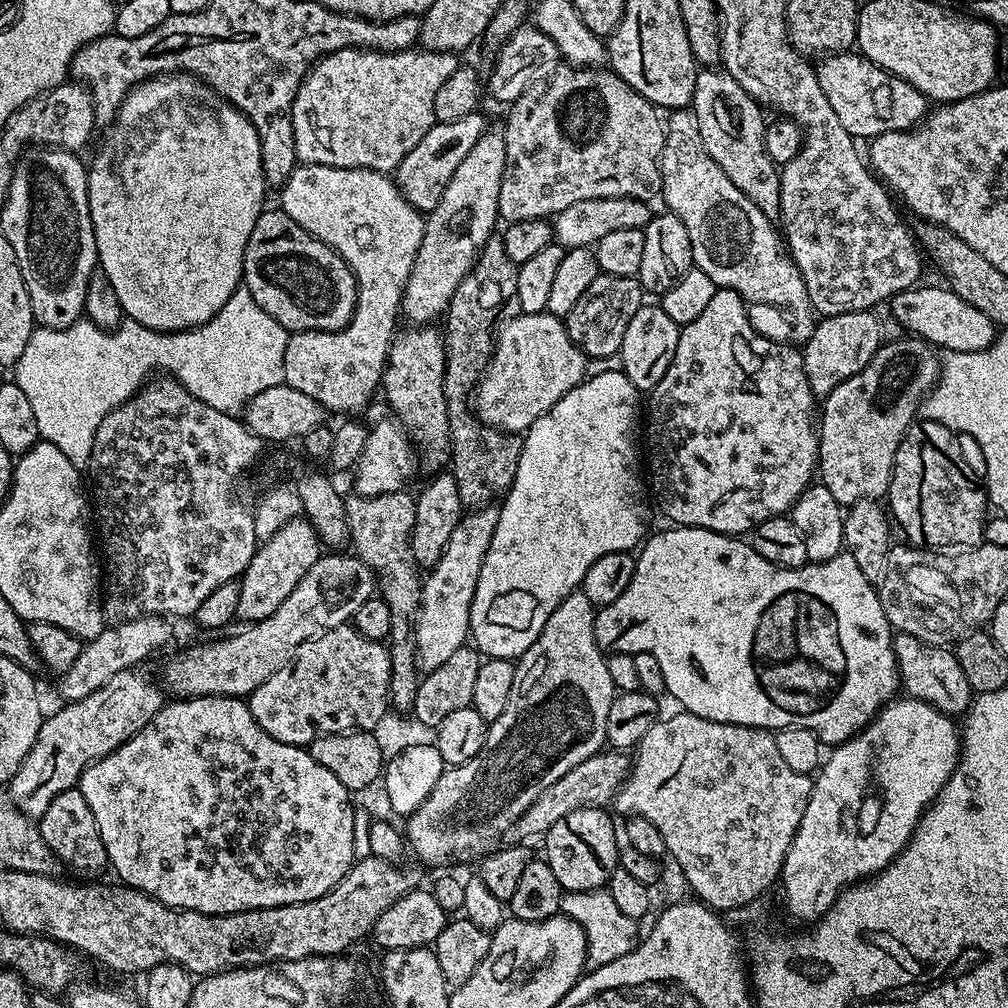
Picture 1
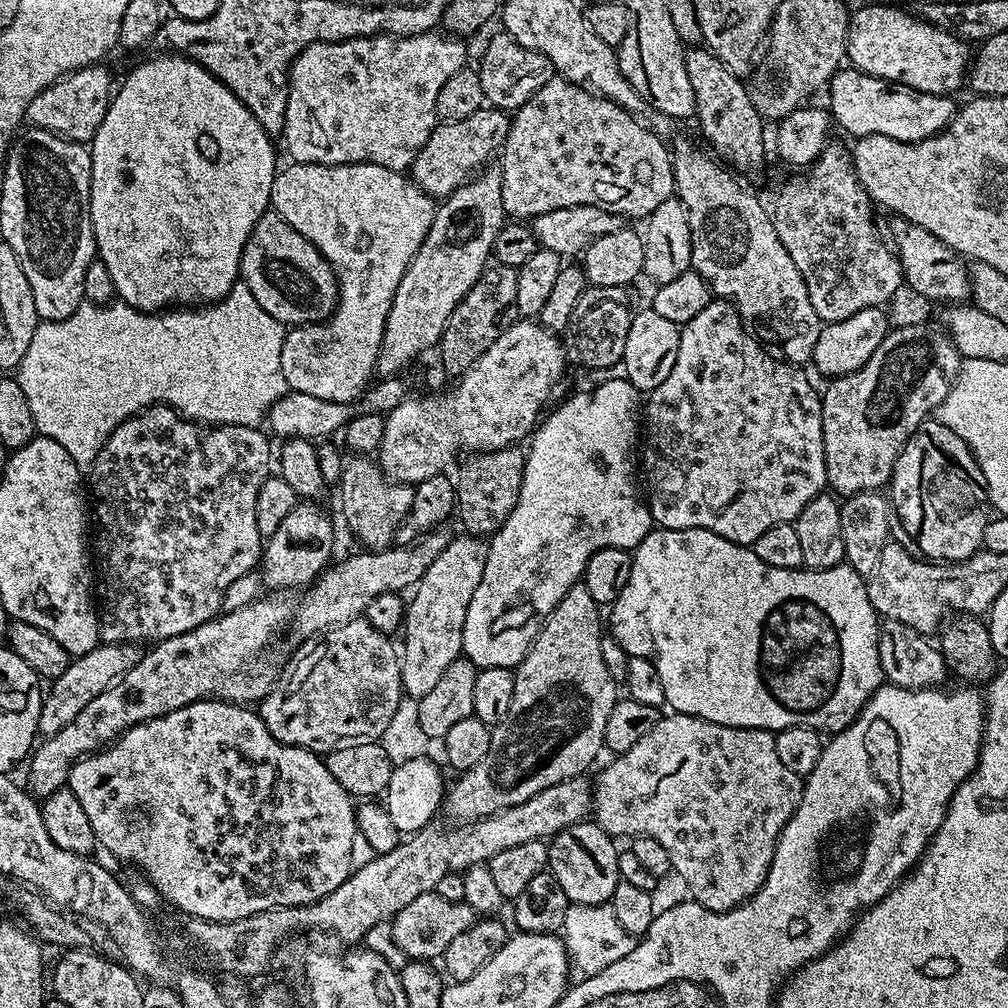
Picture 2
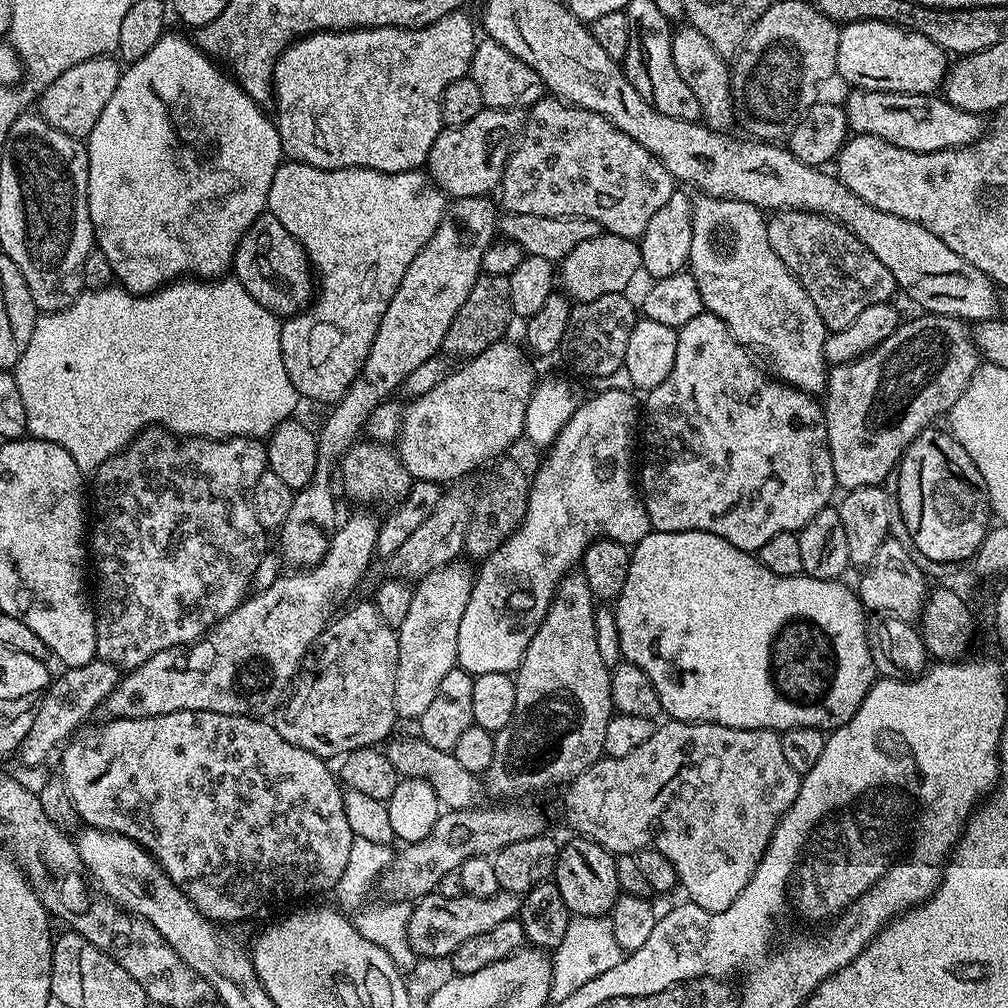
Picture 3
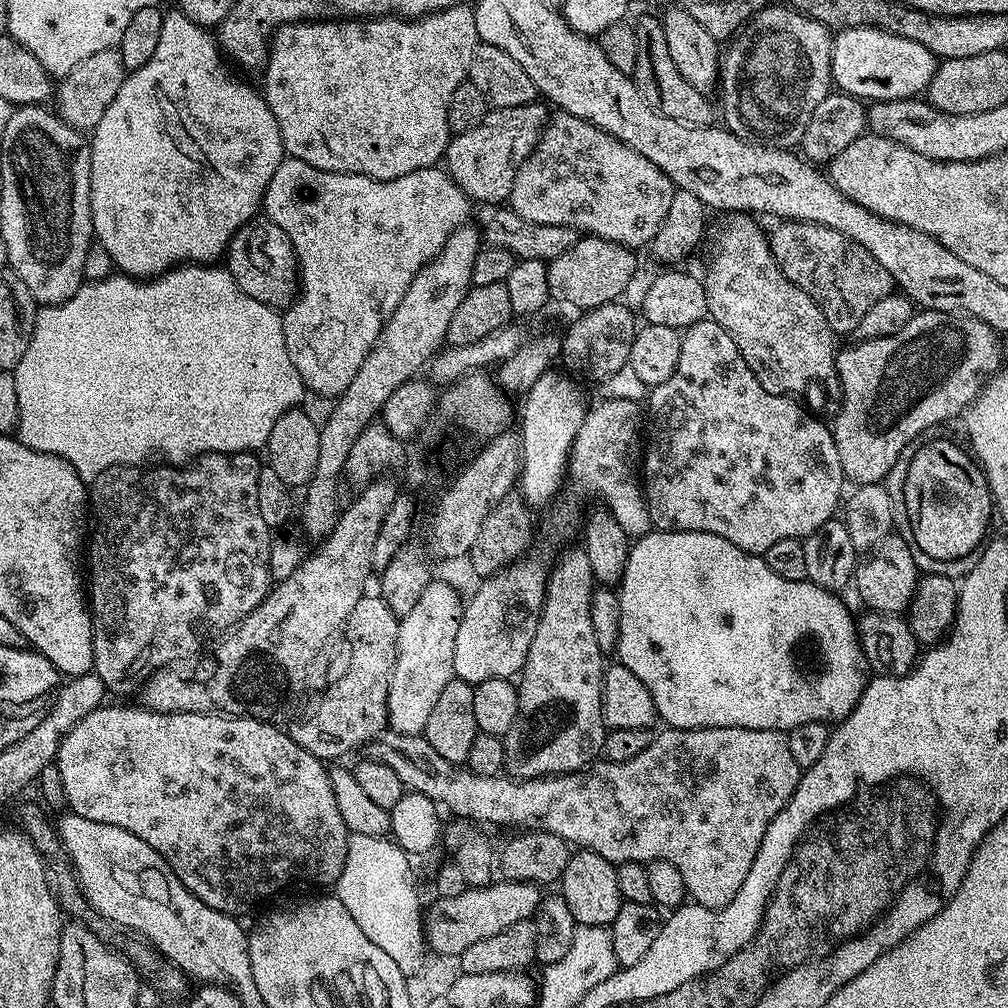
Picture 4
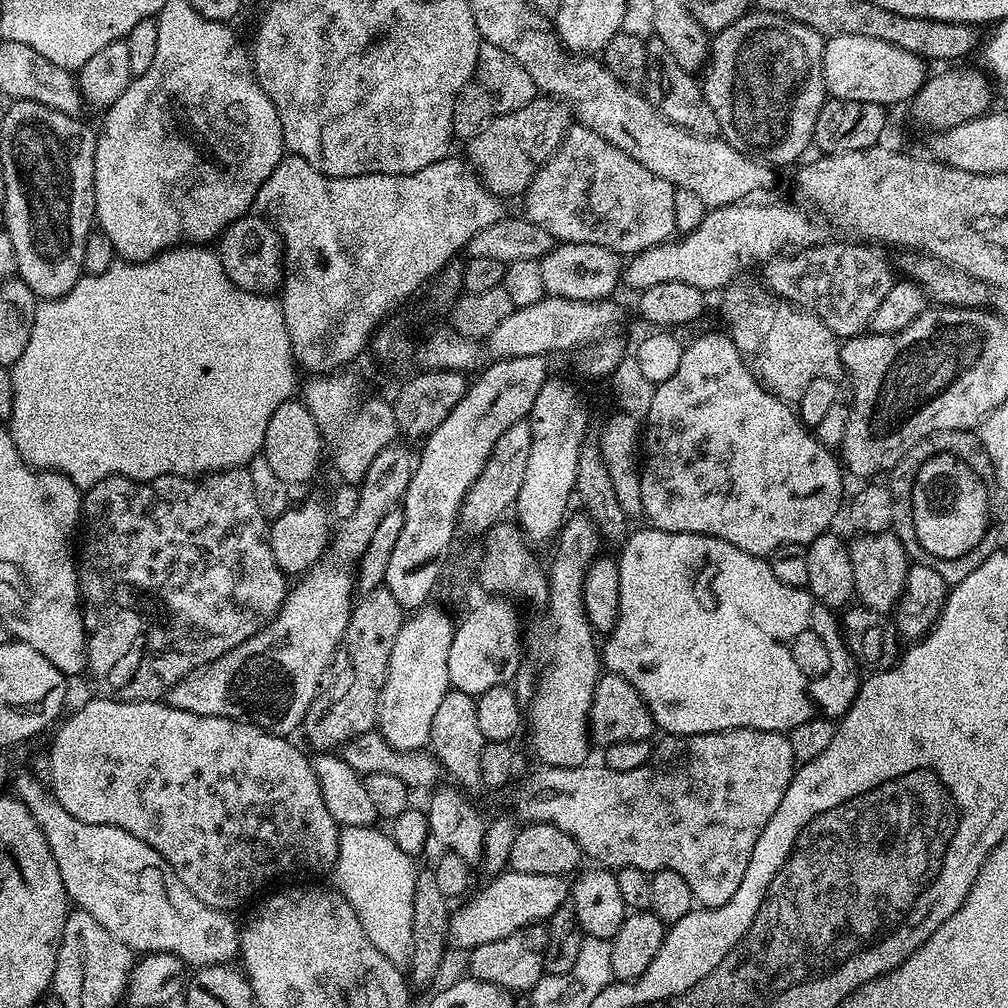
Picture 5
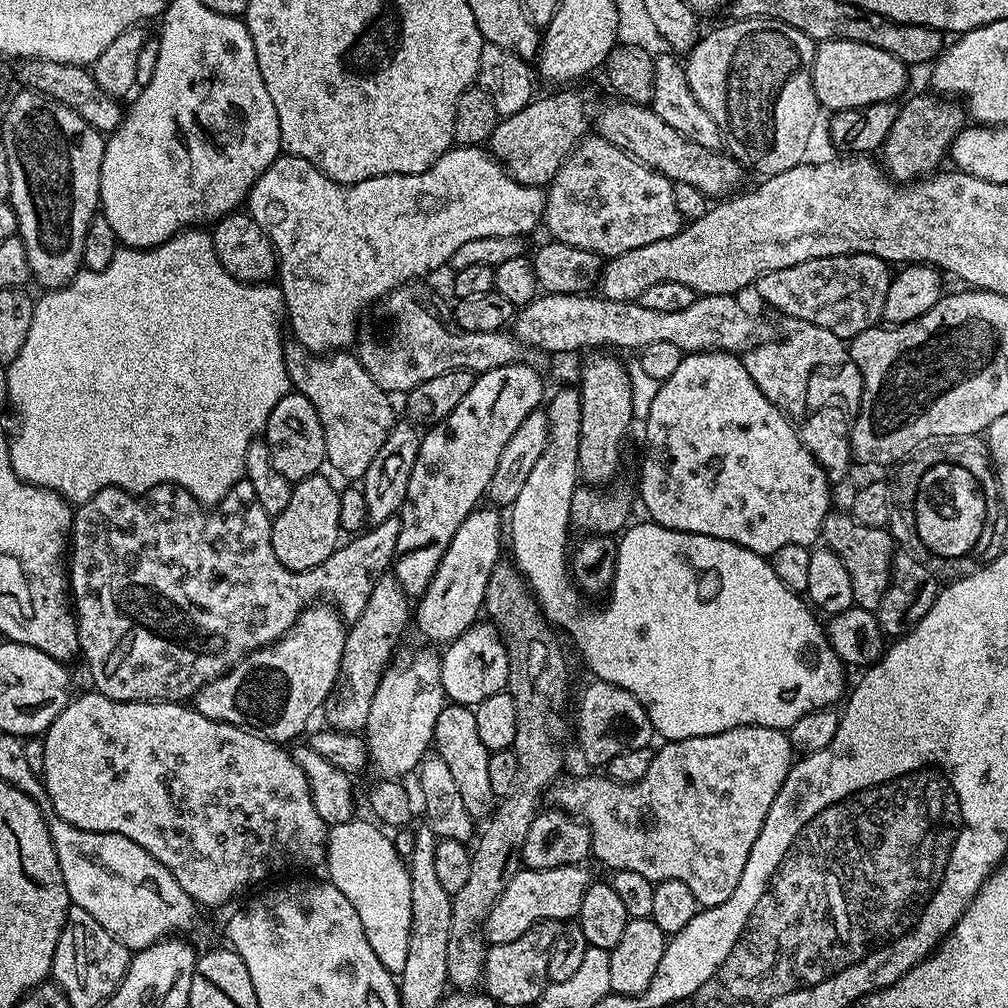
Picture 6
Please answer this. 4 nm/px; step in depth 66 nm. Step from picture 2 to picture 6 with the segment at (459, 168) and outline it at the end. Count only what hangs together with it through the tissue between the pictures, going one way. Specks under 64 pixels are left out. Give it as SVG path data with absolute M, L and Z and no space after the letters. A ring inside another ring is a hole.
M556 90L553 96L533 98L518 114L503 117L486 141L490 155L519 184L546 186L566 157L575 150L590 128L588 108L576 92Z

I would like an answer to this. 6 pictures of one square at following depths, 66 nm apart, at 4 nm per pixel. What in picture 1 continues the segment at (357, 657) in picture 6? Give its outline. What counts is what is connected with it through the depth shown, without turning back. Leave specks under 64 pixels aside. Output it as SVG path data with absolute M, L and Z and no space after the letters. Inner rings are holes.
M347 623L302 645L290 663L270 674L270 678L266 678L258 690L248 695L246 703L258 726L262 726L270 738L278 738L278 742L287 744L308 746L313 740L329 736L331 732L372 732L379 720L390 712L388 691L391 678L392 663L388 648L379 640L362 638L362 634Z

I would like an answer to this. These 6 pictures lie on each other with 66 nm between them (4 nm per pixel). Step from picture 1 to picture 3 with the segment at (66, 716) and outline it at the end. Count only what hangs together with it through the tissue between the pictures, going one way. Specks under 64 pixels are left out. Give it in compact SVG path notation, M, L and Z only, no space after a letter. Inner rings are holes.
M356 510L348 521L341 523L337 527L336 533L332 535L330 546L326 550L326 554L318 564L313 564L303 570L289 571L289 576L280 576L276 581L274 579L268 582L264 588L253 591L251 595L245 599L243 604L239 604L229 616L223 616L213 628L208 629L207 636L199 639L194 644L187 647L167 648L158 654L154 654L154 658L150 658L146 662L142 662L142 666L131 669L127 673L128 676L121 679L113 689L111 695L106 701L106 709L108 708L108 716L119 718L122 716L157 716L158 714L170 714L171 712L221 712L222 714L234 714L235 716L251 716L253 714L268 714L273 710L279 709L283 705L286 697L289 695L290 689L293 687L292 679L300 672L300 663L304 660L304 655L308 652L308 647L312 643L319 641L325 635L326 629L333 619L332 599L335 598L336 592L352 592L356 588L356 583L363 578L368 572L368 567L372 564L372 555L377 555L378 545L380 543L380 520L372 517L368 510Z

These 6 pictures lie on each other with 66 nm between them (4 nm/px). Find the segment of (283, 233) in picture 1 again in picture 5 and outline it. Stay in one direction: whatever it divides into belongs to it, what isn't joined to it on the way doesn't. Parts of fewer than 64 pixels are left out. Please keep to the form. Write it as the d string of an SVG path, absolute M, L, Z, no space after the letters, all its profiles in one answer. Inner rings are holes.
M249 214L238 218L218 238L219 244L218 255L222 266L242 290L272 294L283 285L284 245L279 231L263 215Z

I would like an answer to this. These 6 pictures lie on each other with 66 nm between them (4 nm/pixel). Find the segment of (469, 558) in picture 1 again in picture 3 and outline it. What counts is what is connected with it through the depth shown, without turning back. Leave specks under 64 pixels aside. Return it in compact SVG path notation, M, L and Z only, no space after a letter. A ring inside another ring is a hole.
M460 563L446 564L442 568L434 569L428 576L419 577L418 583L412 589L410 610L406 610L406 622L402 622L402 626L398 629L398 666L394 678L394 702L401 717L420 717L426 706L430 706L434 694L438 694L442 678L446 678L446 674L450 674L450 670L457 667L458 653L462 648L462 637L458 634L458 626L462 626L462 614L466 614L466 602L470 602L474 583L474 568Z

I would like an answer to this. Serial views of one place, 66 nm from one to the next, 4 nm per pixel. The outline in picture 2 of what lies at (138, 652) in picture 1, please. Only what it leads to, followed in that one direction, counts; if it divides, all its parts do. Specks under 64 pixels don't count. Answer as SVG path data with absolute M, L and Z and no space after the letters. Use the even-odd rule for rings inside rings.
M101 643L86 655L75 657L58 679L51 681L49 692L47 689L45 698L41 701L39 722L37 731L44 736L57 733L82 712L112 683L121 679L125 673L135 666L142 655L141 649L135 643L106 644Z

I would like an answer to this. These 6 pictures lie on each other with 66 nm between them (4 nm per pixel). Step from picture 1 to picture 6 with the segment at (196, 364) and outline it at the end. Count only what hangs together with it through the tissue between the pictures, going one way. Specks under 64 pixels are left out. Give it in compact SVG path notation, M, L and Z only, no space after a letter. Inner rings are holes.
M185 230L177 232L157 248L117 247L106 270L81 270L63 288L53 288L43 295L41 300L37 299L32 305L30 334L26 334L22 350L18 350L18 354L11 357L7 365L8 399L20 411L20 429L17 430L16 437L11 437L8 446L12 469L14 474L18 474L18 478L39 488L57 492L76 506L94 498L94 494L98 494L98 490L103 488L121 488L139 494L148 492L159 484L177 484L180 488L185 488L197 504L215 506L238 481L245 479L244 459L250 442L267 429L274 406L278 406L280 399L290 390L284 365L286 340L280 337L284 295L275 283L245 284L242 280L236 280L224 269L222 262L218 262L212 237L207 231ZM192 352L248 352L248 360L252 360L252 396L248 396L248 392L240 396L240 388L228 388L228 392L220 392L220 388L188 388L188 392L184 392L180 384L188 384L188 376L192 376L188 368L196 368L196 364L180 364L180 360L184 360L184 356L192 356ZM160 356L164 356L164 368L168 368L168 360L172 360L172 384L168 384L168 372L160 372Z

